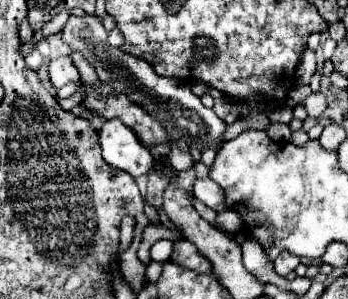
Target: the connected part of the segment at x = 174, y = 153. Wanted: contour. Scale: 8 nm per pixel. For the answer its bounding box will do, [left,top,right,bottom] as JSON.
[167,141,193,171]

